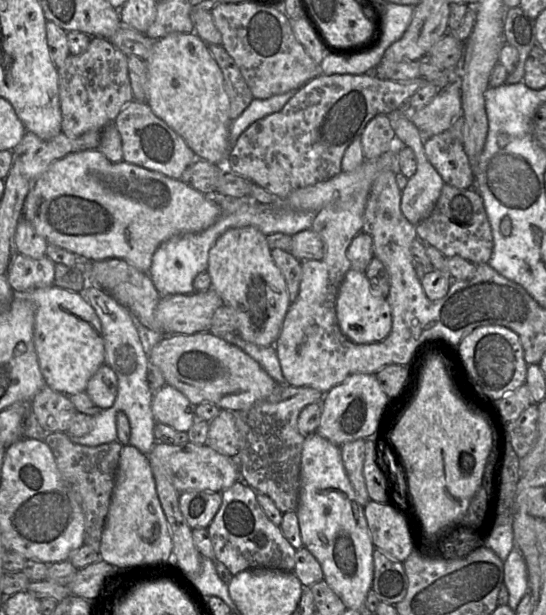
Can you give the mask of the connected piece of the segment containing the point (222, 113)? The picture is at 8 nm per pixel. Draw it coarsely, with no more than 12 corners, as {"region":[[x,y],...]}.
{"region":[[195,32],[156,40],[146,103],[224,165],[229,99]]}

